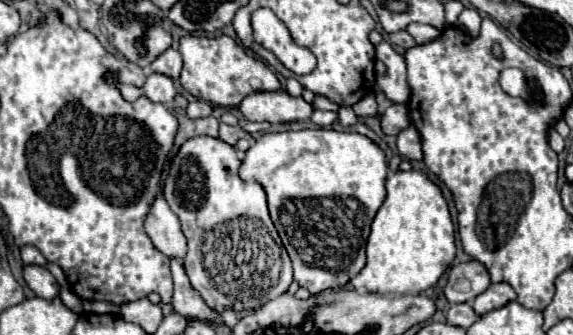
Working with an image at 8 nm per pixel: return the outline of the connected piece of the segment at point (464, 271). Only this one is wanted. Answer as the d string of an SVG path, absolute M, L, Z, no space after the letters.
M472 260L472 262L452 266L444 294L446 294L448 302L452 302L452 304L472 302L488 286L490 286L488 270L480 262Z

